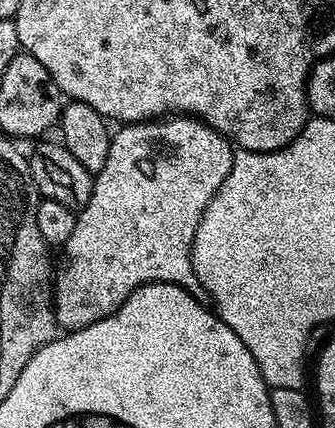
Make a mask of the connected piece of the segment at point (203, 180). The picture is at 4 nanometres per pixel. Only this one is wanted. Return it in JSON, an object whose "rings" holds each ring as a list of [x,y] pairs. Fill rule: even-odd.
{"rings":[[[174,114],[169,118],[155,118],[140,124],[127,124],[119,129],[119,132],[117,129],[113,133],[108,162],[104,166],[104,170],[100,170],[94,176],[92,198],[77,213],[76,230],[72,230],[72,238],[68,238],[68,242],[64,245],[64,251],[61,253],[61,255],[63,254],[62,269],[59,272],[57,269],[56,279],[52,284],[54,318],[58,321],[59,329],[66,332],[75,332],[108,318],[137,288],[143,288],[145,284],[175,284],[183,288],[185,292],[192,293],[193,296],[201,297],[203,295],[202,283],[194,273],[190,251],[194,246],[194,235],[200,226],[200,220],[208,202],[212,202],[216,190],[220,190],[224,178],[228,178],[228,170],[232,170],[235,149],[232,147],[231,141],[211,124],[206,124],[202,120],[185,114]]]}

